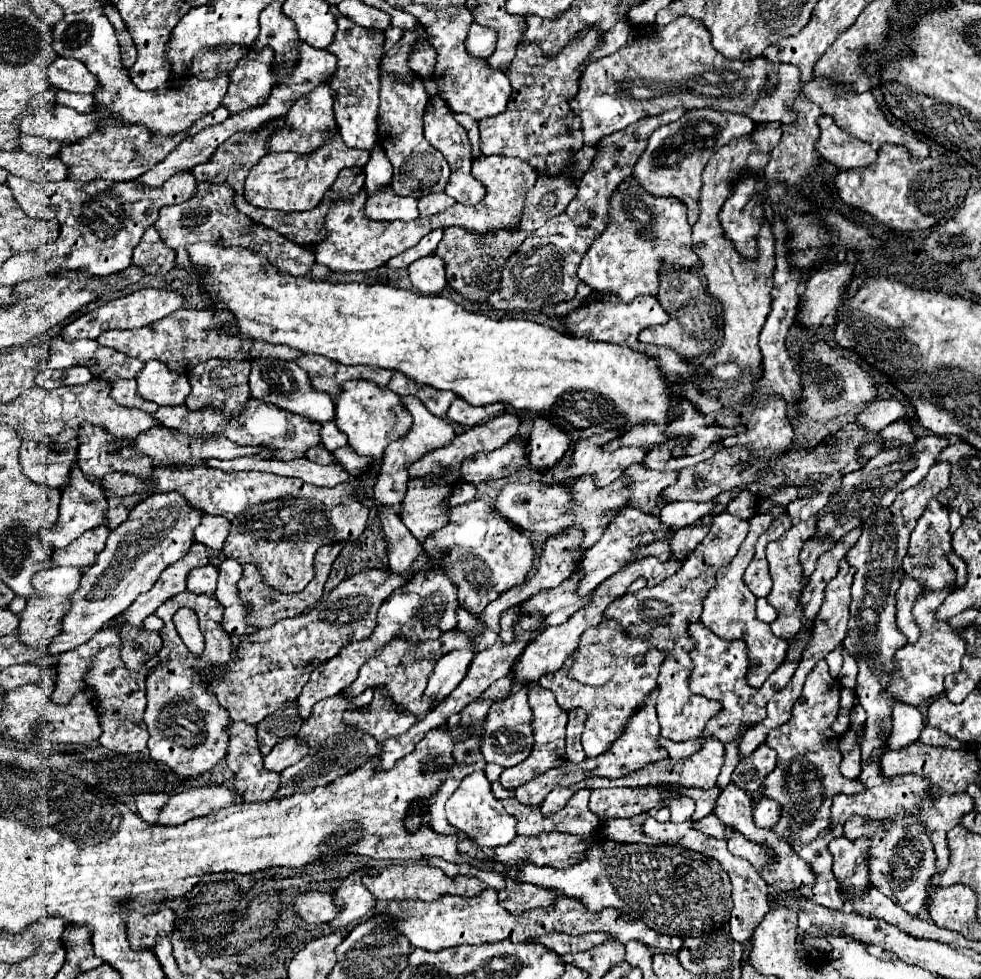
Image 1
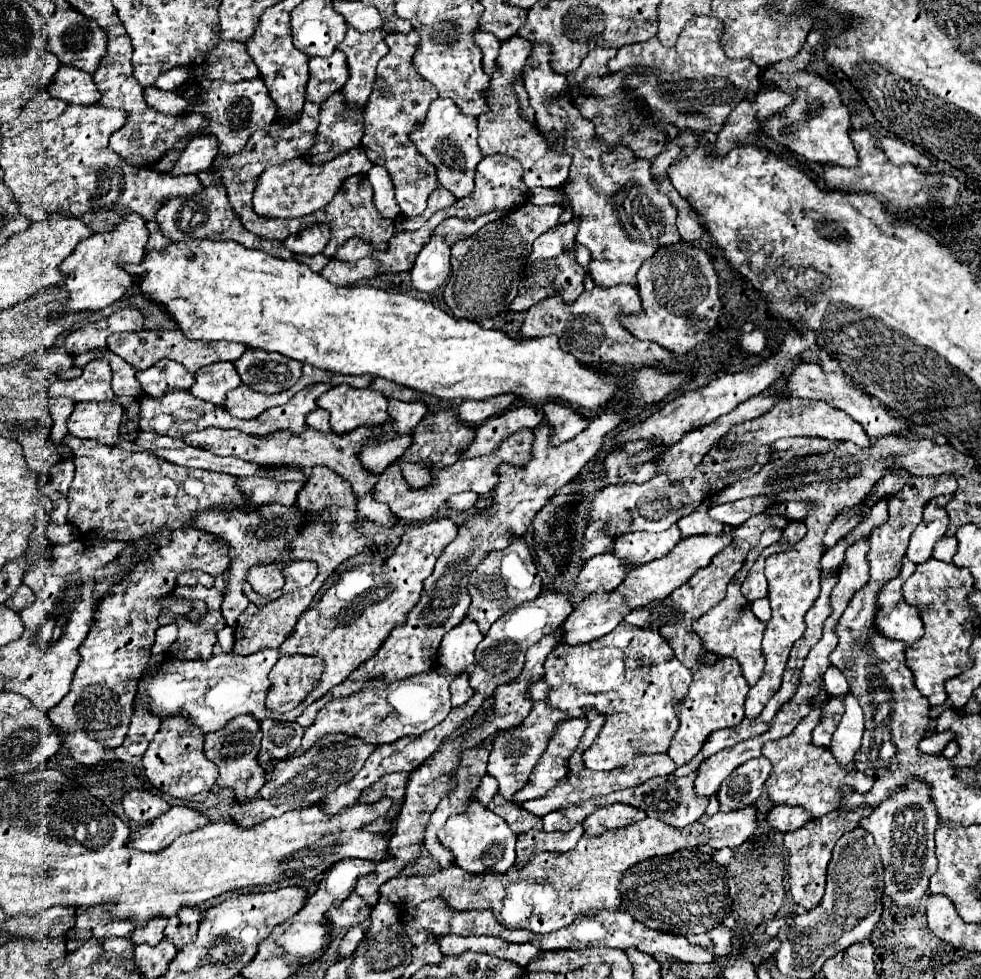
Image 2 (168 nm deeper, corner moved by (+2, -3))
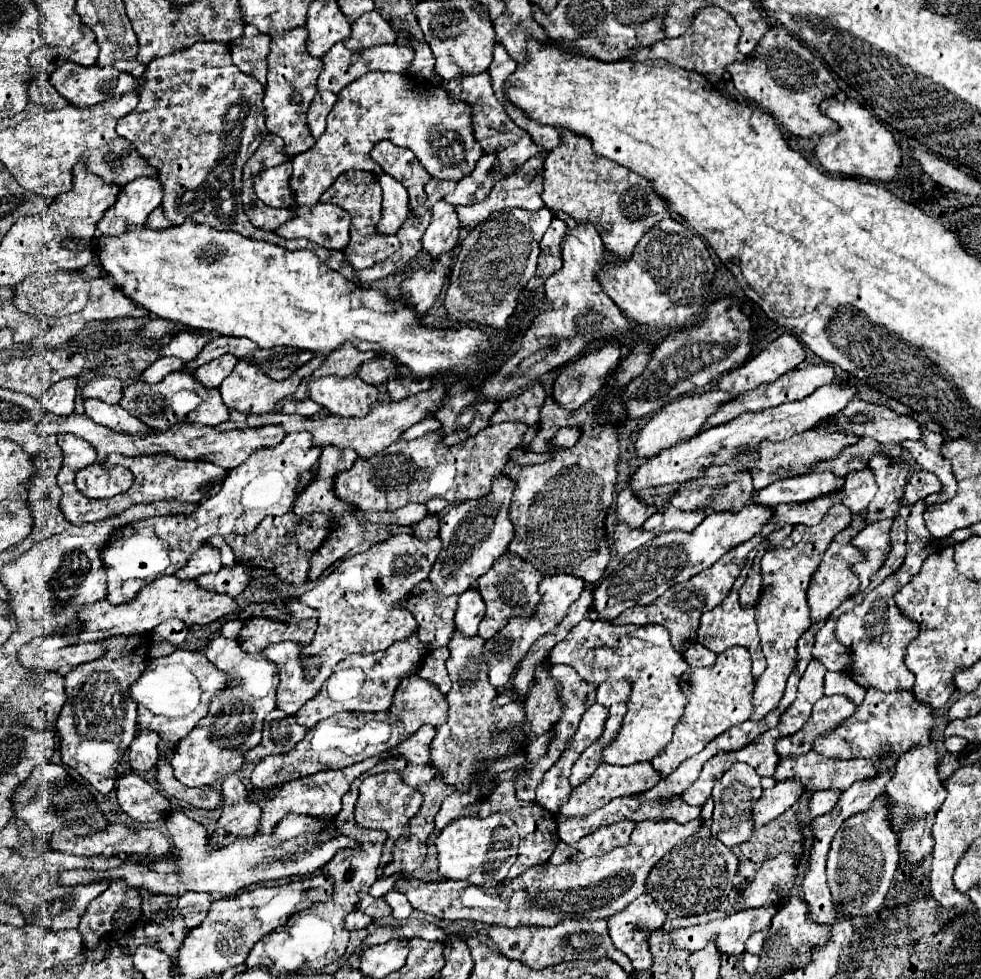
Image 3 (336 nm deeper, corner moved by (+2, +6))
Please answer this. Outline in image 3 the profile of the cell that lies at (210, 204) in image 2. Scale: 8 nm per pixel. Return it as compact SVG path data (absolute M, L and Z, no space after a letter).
M198 42L172 55L154 59L142 75L142 85L138 87L138 107L118 121L116 133L128 139L136 147L136 151L140 151L140 155L144 155L148 163L158 169L158 179L164 185L162 207L164 215L172 221L172 225L184 221L206 223L218 231L238 231L244 237L268 241L290 251L308 249L312 245L308 239L286 241L270 231L256 229L242 209L242 169L266 137L268 129L264 127L262 107L264 87L256 81L256 77L242 73L236 65L224 63L226 59L230 59L230 50L227 46L230 45L222 42Z

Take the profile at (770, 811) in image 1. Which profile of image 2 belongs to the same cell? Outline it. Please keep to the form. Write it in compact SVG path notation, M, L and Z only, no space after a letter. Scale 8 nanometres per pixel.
M774 806L766 814L768 824L778 832L792 832L804 826L810 820L810 814L802 808L790 808L790 806Z

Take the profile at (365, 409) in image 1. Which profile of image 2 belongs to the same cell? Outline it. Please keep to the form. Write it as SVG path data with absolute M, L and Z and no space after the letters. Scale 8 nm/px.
M340 384L340 386L334 386L330 388L328 392L324 392L318 400L318 406L328 410L330 412L330 424L332 424L332 430L336 434L346 434L358 426L370 426L370 438L372 442L376 440L382 440L384 436L384 424L388 420L388 414L386 414L386 406L388 406L388 400L382 392L378 390L372 390L372 388L352 388L348 384Z

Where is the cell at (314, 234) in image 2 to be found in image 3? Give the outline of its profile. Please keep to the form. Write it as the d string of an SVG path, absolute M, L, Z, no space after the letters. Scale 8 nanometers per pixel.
M370 71L352 81L338 93L338 101L328 115L326 131L312 149L296 155L292 161L294 173L290 189L294 193L294 205L290 211L294 217L278 227L274 233L284 239L308 239L328 249L344 249L350 241L350 215L338 205L320 201L320 195L336 181L336 175L348 169L372 171L380 175L380 165L370 159L370 151L378 141L392 141L398 147L410 149L422 167L436 179L460 181L470 175L484 155L482 147L474 141L468 119L466 103L448 103L448 95L440 87L410 87L413 81L403 73Z

